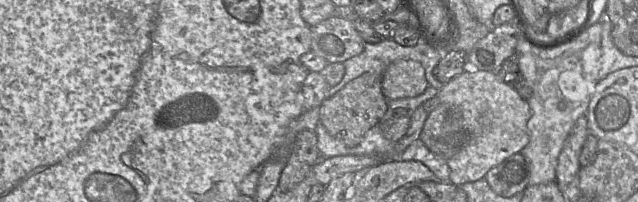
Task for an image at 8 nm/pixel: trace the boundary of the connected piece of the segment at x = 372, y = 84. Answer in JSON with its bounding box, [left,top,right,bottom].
[319,72,388,147]

